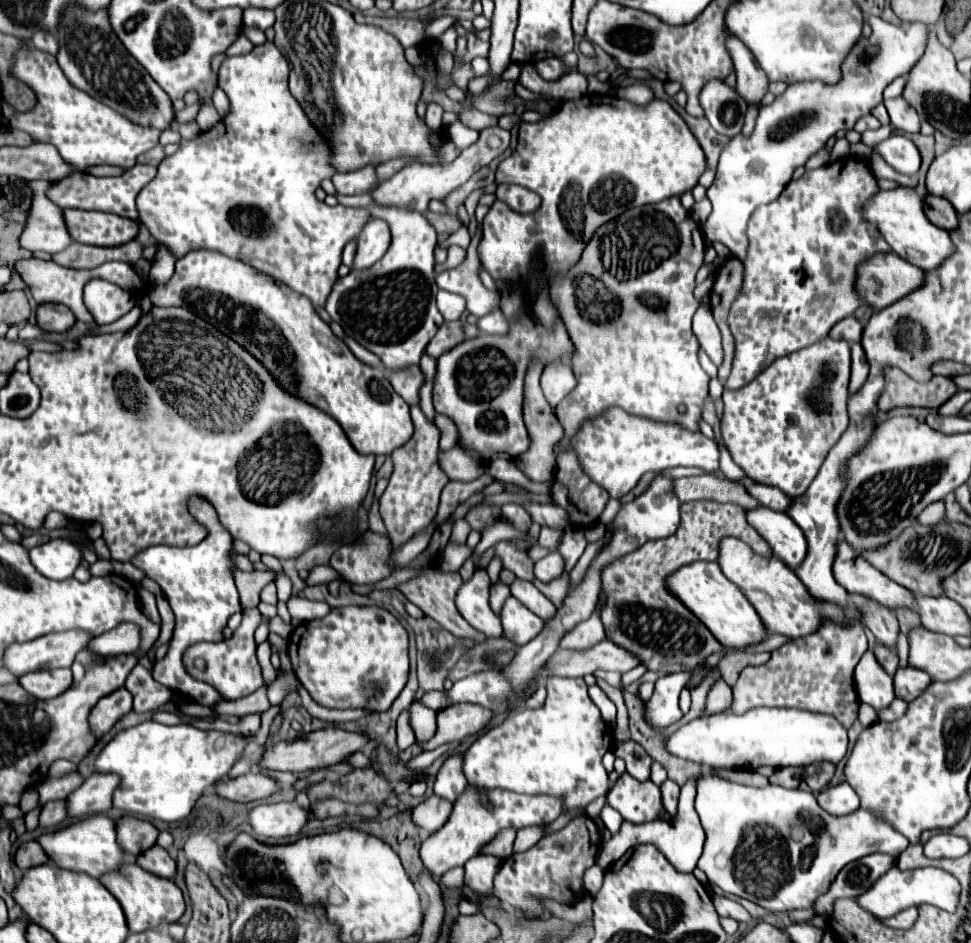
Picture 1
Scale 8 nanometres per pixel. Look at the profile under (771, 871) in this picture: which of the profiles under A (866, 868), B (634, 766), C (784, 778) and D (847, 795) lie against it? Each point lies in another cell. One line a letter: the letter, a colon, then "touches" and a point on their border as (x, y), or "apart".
A: touches (858, 859)
B: apart
C: touches (782, 785)
D: touches (832, 813)

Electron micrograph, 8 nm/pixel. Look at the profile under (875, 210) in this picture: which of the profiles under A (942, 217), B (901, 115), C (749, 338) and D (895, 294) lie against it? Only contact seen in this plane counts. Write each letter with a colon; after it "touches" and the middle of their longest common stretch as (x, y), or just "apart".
A: touches (931, 219)
B: apart
C: touches (874, 222)
D: touches (908, 261)

